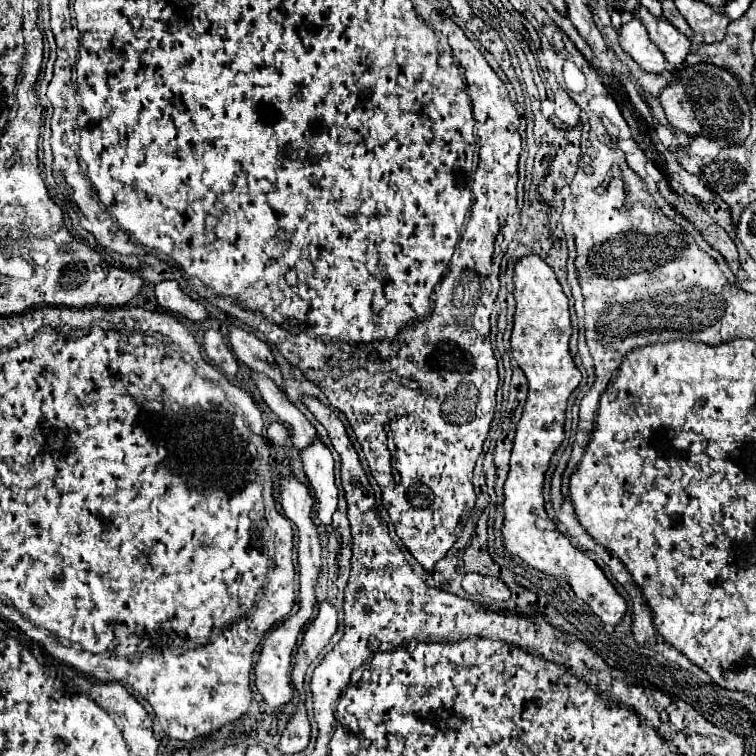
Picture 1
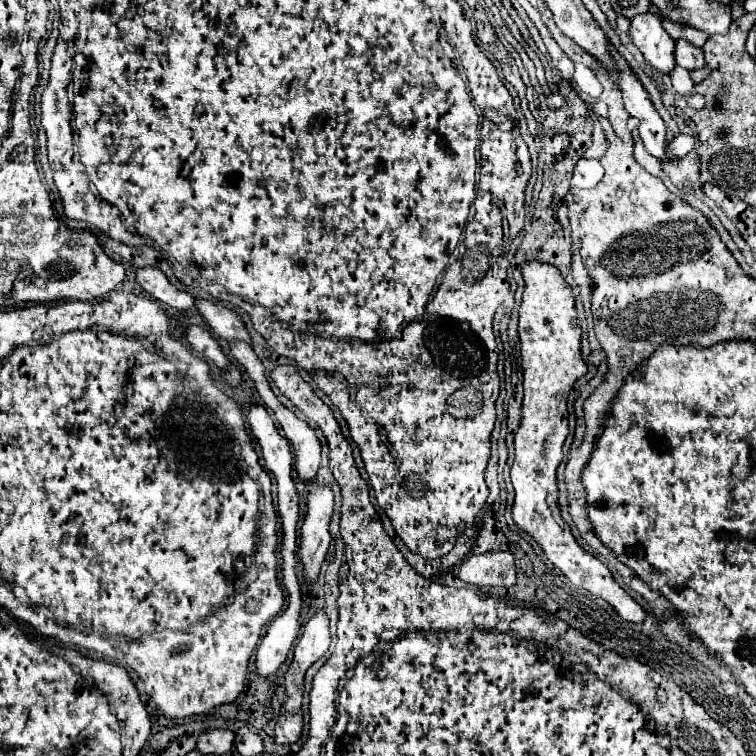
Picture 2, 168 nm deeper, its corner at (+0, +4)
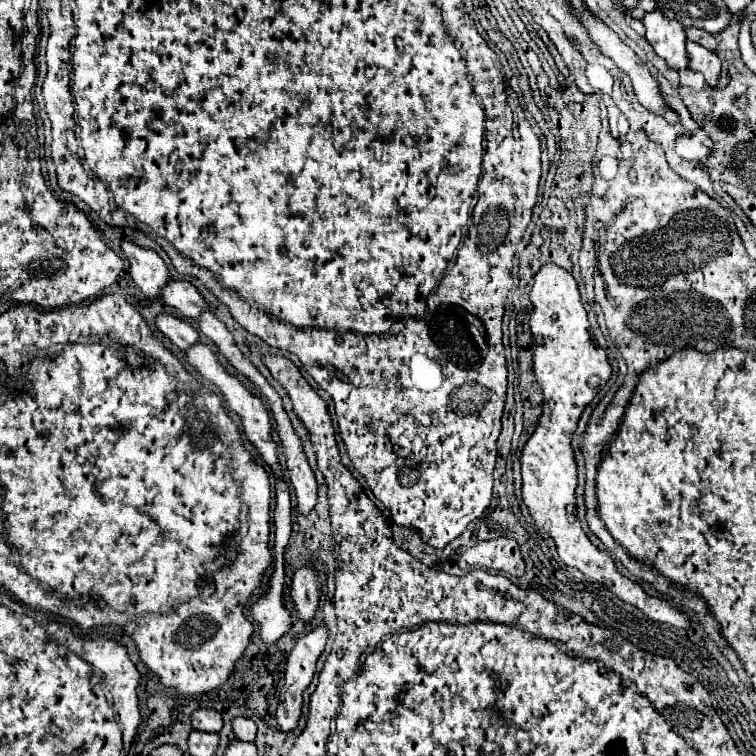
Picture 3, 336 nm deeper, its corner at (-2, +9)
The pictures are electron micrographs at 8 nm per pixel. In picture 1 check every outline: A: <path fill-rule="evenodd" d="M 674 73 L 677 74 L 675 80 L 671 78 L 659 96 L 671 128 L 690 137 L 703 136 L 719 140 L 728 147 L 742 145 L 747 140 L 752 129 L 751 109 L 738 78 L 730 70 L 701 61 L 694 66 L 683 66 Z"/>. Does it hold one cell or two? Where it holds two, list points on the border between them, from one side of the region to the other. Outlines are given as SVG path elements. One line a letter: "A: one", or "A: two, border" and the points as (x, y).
A: one

